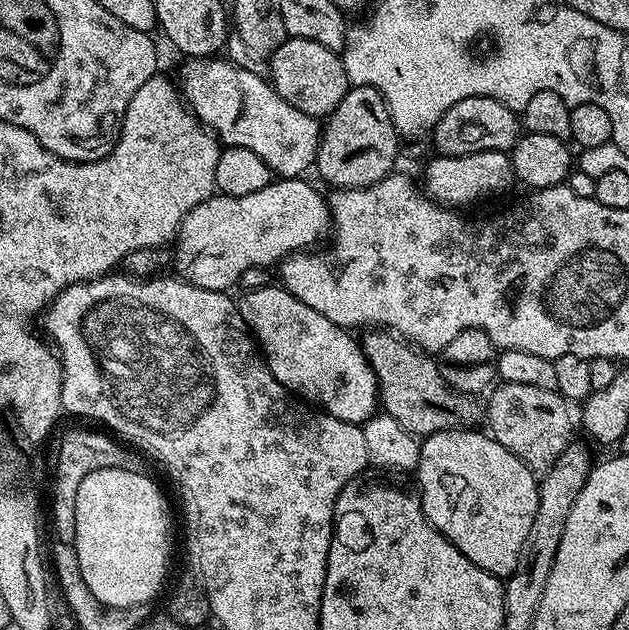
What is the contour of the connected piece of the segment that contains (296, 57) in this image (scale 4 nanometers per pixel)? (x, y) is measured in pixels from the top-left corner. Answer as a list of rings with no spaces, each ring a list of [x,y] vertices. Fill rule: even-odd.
[[[293,36],[282,42],[270,57],[270,83],[294,110],[317,118],[326,118],[342,102],[350,87],[344,61],[337,53],[306,38]]]

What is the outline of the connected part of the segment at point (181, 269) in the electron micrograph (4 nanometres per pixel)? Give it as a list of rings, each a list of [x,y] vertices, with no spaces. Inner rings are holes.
[[[280,178],[271,184],[254,190],[245,196],[213,194],[206,202],[198,202],[180,224],[180,231],[174,241],[176,247],[176,268],[180,279],[189,280],[194,286],[228,292],[239,285],[242,273],[254,266],[271,269],[293,252],[311,249],[320,239],[329,235],[332,228],[332,214],[325,193],[311,188],[304,178]]]

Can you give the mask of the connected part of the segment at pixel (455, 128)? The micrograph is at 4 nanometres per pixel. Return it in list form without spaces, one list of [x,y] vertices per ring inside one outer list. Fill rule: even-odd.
[[[485,96],[462,98],[462,102],[454,102],[454,106],[442,114],[434,133],[435,151],[442,156],[465,156],[479,152],[511,153],[521,135],[522,124],[517,113],[502,102]]]

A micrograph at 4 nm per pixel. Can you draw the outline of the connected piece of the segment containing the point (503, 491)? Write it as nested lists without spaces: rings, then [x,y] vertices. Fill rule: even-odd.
[[[451,428],[423,437],[420,445],[422,458],[414,469],[420,483],[418,499],[424,507],[424,517],[454,546],[458,546],[474,566],[486,570],[491,576],[507,578],[514,575],[520,565],[520,555],[530,535],[534,514],[538,514],[540,485],[537,473],[527,468],[513,452],[506,450],[506,446],[493,440],[491,435],[476,431],[480,430]]]

